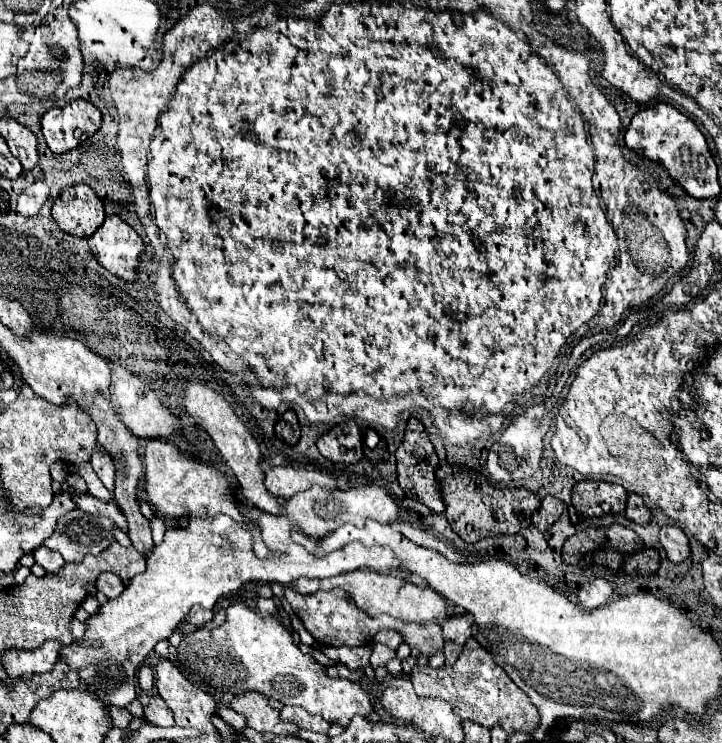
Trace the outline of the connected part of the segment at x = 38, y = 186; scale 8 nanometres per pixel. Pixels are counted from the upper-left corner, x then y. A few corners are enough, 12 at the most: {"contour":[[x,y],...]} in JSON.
{"contour":[[34,181],[18,195],[16,209],[32,217],[50,197],[44,181]]}

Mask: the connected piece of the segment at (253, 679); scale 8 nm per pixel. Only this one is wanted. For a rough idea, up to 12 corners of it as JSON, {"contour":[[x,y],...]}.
{"contour":[[246,601],[176,647],[218,705],[262,693],[348,725],[368,693],[330,679]]}

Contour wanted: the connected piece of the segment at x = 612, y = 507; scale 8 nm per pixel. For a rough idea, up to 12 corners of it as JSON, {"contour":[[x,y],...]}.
{"contour":[[604,481],[572,489],[570,521],[622,513],[628,493]]}

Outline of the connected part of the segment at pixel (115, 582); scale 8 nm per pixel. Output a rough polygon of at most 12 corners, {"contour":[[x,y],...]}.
{"contour":[[104,573],[96,589],[108,599],[124,591],[124,583],[114,573]]}

